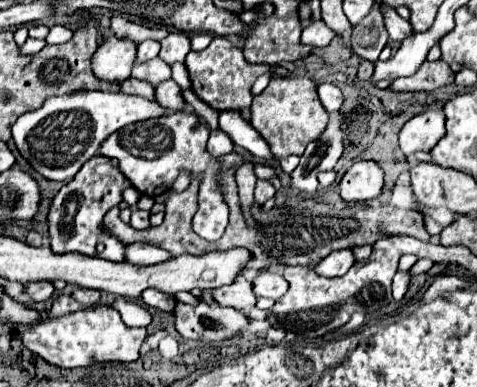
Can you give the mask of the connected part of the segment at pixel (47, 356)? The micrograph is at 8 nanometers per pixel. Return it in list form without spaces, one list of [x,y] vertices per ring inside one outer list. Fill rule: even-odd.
[[[96,305],[76,311],[68,317],[44,317],[40,323],[26,329],[26,333],[22,335],[22,343],[44,361],[64,369],[74,369],[106,361],[136,361],[146,335],[148,333],[144,327],[124,325],[120,313],[112,305]]]

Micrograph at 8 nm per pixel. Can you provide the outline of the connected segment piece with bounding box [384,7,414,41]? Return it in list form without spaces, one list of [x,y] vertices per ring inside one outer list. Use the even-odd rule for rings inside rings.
[[[384,7],[384,17],[386,17],[386,29],[392,41],[402,41],[406,39],[414,29],[408,21],[404,21],[400,15],[394,13],[392,7]]]

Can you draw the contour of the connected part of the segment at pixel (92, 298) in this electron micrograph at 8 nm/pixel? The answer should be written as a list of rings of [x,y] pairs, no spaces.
[[[76,289],[72,293],[72,297],[80,303],[80,305],[94,305],[100,301],[100,291],[94,291],[94,289]]]

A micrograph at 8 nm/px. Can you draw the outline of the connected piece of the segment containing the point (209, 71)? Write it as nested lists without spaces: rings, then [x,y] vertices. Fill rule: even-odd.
[[[214,37],[204,51],[190,51],[186,57],[186,67],[192,81],[192,91],[206,101],[212,109],[224,111],[248,109],[252,103],[252,85],[254,81],[270,71],[270,65],[248,63],[240,47],[232,45],[226,37]]]

